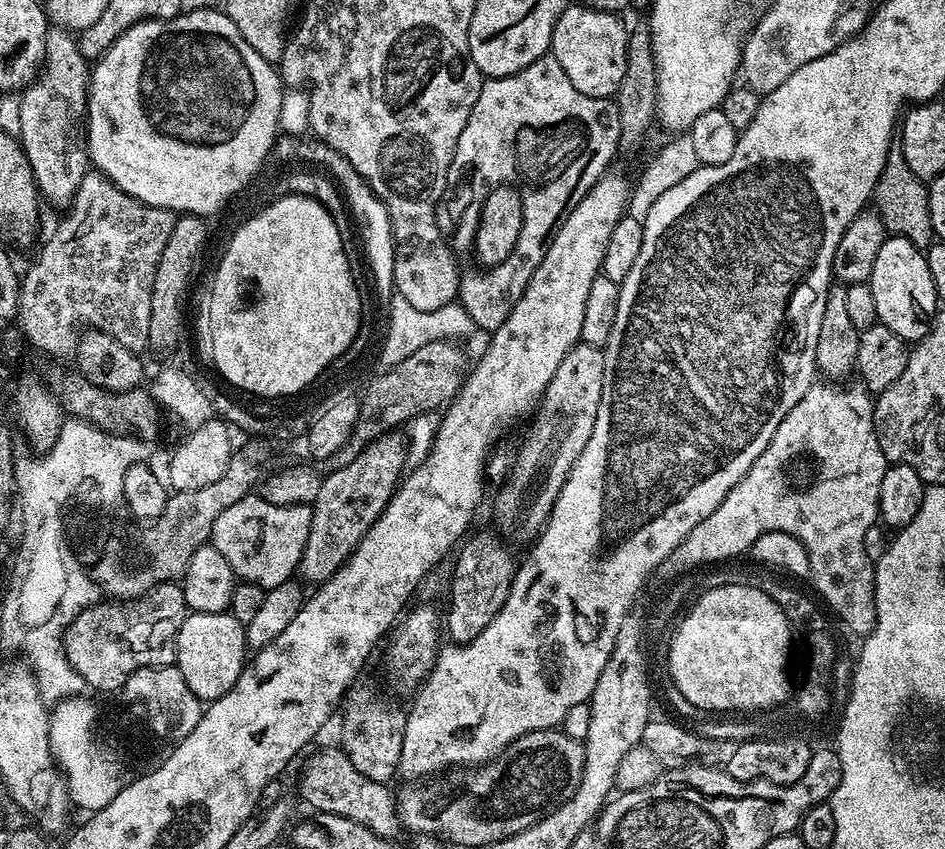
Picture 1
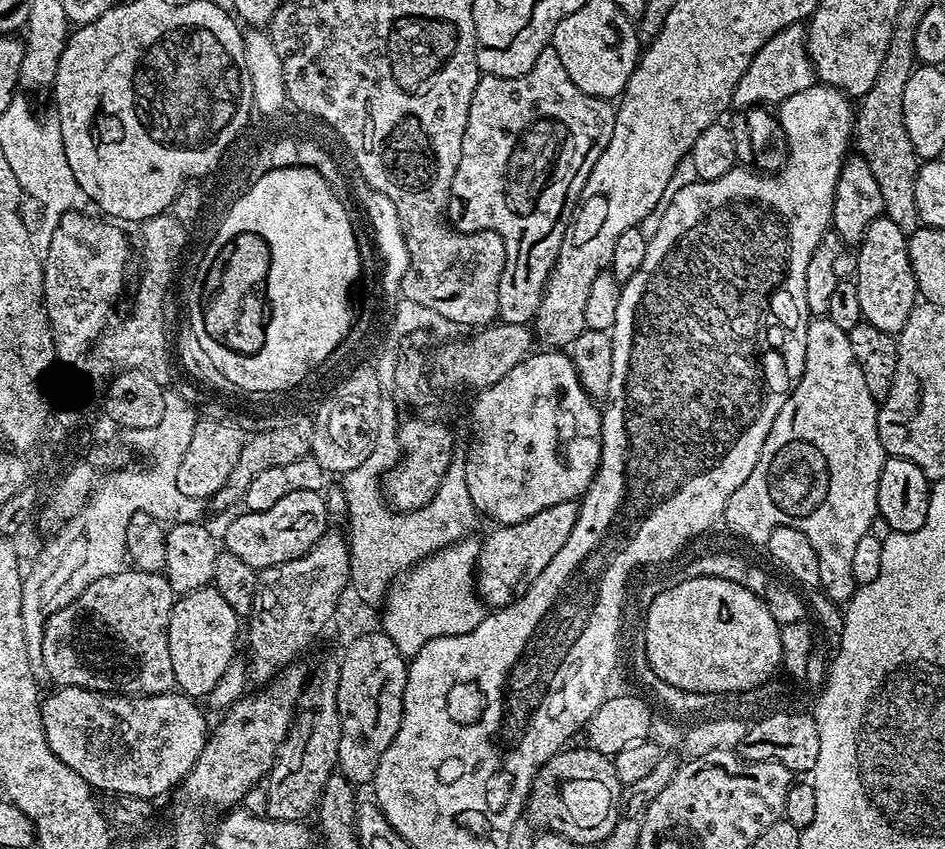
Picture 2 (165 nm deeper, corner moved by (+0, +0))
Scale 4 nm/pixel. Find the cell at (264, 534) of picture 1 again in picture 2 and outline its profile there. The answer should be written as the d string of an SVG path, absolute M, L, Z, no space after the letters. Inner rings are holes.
M294 490L294 494L286 494L286 498L274 502L274 506L270 506L270 510L258 510L257 512L244 510L241 513L241 516L236 516L229 522L228 529L224 532L224 540L222 536L222 544L227 552L242 558L242 562L246 562L246 566L257 570L276 568L282 562L290 562L291 559L306 554L330 528L330 524L328 524L330 515L325 497L314 490Z

